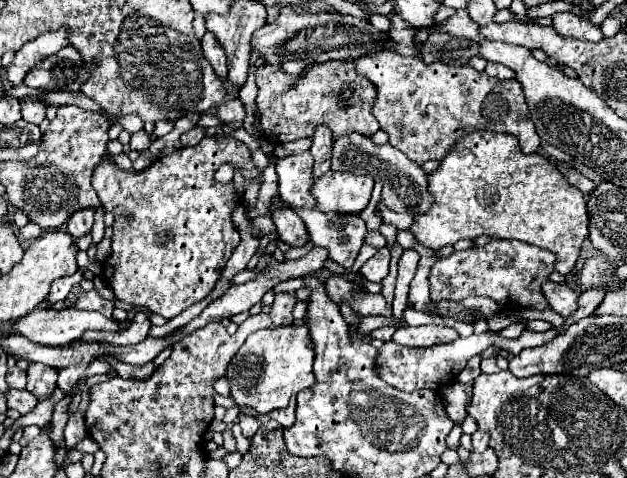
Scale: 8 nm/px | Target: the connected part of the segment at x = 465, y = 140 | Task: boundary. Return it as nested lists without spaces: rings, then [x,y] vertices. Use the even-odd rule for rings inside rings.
[[[474,131],[464,135],[456,149],[442,159],[440,169],[430,173],[428,189],[436,197],[436,203],[428,213],[414,217],[412,233],[422,245],[434,251],[446,245],[454,245],[460,239],[476,239],[480,235],[488,235],[492,239],[518,239],[552,251],[558,259],[554,263],[556,271],[568,275],[580,257],[584,239],[588,237],[588,213],[582,191],[572,187],[546,157],[538,153],[524,155],[514,135],[492,131]]]

